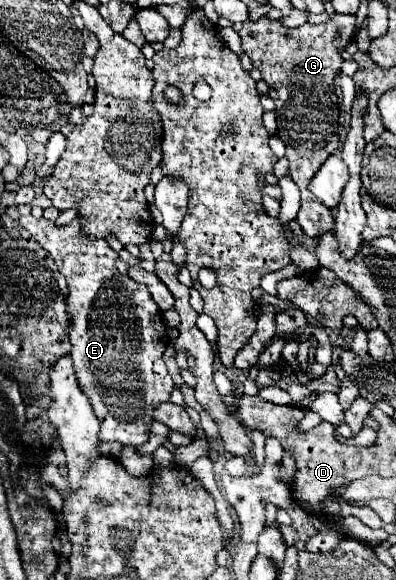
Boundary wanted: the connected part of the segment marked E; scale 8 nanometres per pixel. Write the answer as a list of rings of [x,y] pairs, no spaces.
[[[33,215],[21,217],[19,223],[33,235],[33,239],[49,251],[61,275],[67,279],[69,297],[67,297],[67,313],[69,313],[69,337],[71,337],[71,359],[75,365],[75,375],[89,397],[95,415],[101,421],[99,439],[101,441],[117,441],[123,447],[139,447],[147,443],[151,425],[153,425],[153,409],[163,401],[169,401],[173,391],[173,381],[163,363],[163,351],[169,345],[167,327],[161,319],[161,311],[151,299],[145,285],[135,283],[131,277],[125,277],[117,271],[115,261],[119,255],[109,247],[105,239],[91,239],[81,231],[81,219],[75,217],[69,225],[55,225],[49,219],[35,219]]]

